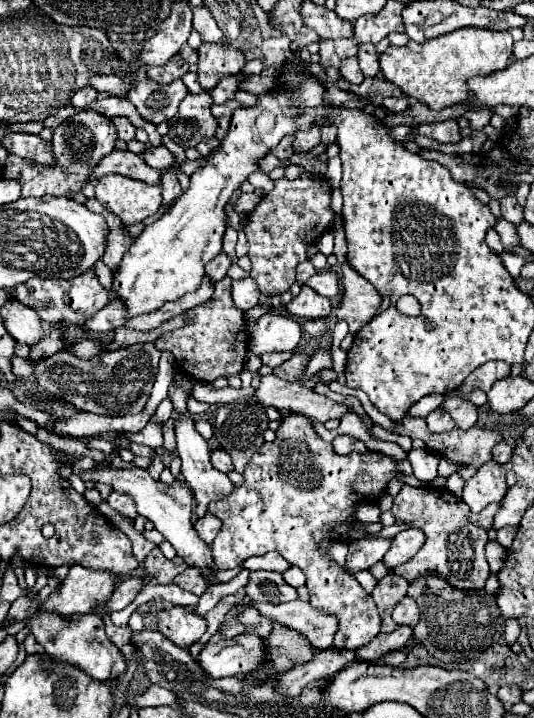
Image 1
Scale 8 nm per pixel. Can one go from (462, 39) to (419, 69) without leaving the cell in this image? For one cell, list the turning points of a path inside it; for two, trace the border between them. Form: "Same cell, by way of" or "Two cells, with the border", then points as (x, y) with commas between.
Same cell, by way of (440, 51)

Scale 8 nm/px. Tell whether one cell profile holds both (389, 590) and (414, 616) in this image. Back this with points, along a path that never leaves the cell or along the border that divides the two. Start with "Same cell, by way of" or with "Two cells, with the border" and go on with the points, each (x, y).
Two cells, with the border (398, 625), (393, 620), (392, 613), (396, 605), (407, 595)

